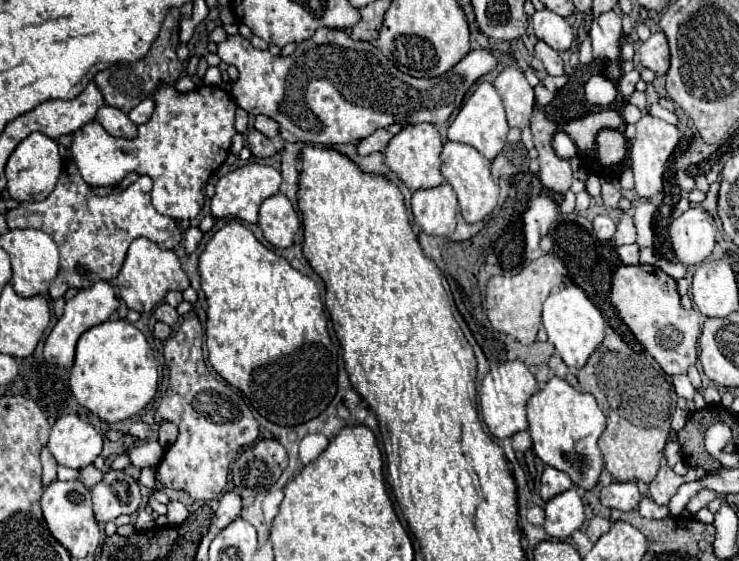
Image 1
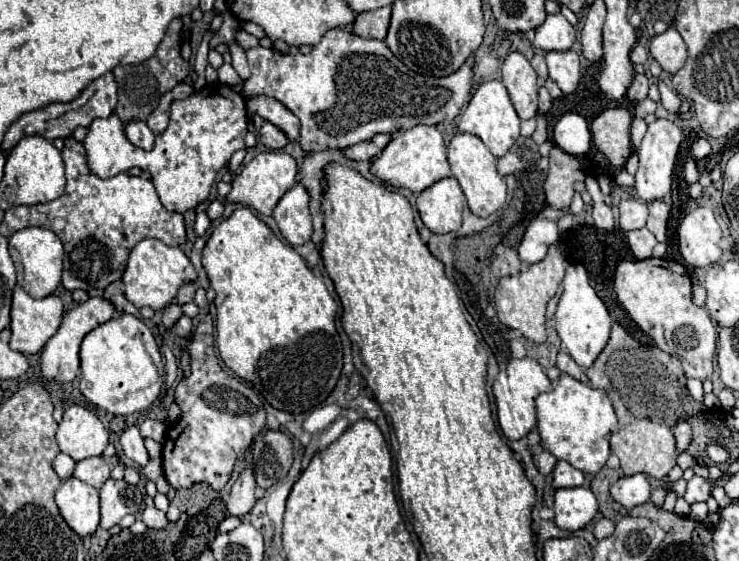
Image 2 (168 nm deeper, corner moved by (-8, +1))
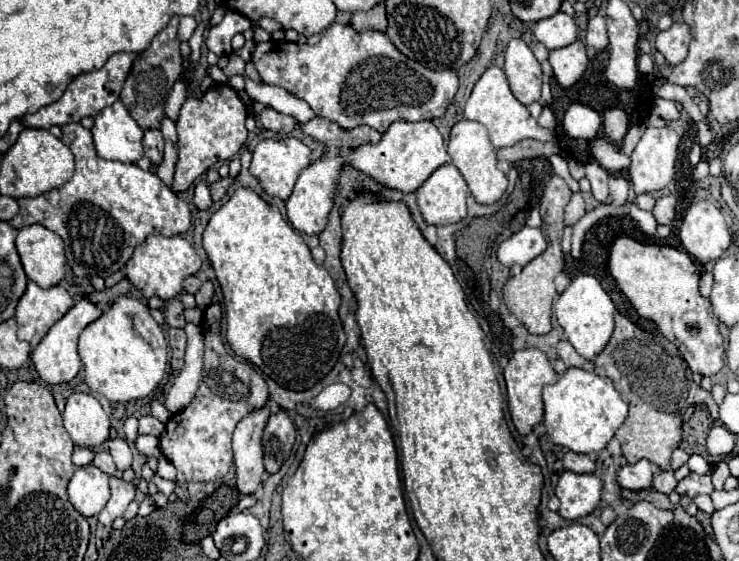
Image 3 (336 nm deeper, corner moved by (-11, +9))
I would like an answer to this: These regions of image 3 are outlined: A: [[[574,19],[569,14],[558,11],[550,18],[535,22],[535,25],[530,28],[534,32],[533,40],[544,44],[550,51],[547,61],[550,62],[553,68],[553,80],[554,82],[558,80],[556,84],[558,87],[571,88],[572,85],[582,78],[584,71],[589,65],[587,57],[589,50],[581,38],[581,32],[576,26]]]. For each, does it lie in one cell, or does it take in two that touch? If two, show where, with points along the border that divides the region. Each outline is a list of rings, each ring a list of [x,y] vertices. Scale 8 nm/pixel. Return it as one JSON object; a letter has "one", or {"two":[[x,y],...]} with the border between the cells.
{"A":{"two":[[580,38],[576,38],[568,45],[557,47],[550,51]]}}

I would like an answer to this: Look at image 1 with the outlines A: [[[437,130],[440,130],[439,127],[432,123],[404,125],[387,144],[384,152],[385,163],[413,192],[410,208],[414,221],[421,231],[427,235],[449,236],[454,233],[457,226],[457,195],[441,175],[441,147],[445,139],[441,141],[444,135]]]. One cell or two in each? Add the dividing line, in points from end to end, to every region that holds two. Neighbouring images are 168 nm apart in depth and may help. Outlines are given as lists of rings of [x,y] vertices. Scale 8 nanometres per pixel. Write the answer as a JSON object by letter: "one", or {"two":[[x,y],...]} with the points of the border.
{"A":{"two":[[445,182],[430,188],[420,188],[413,192]]}}

